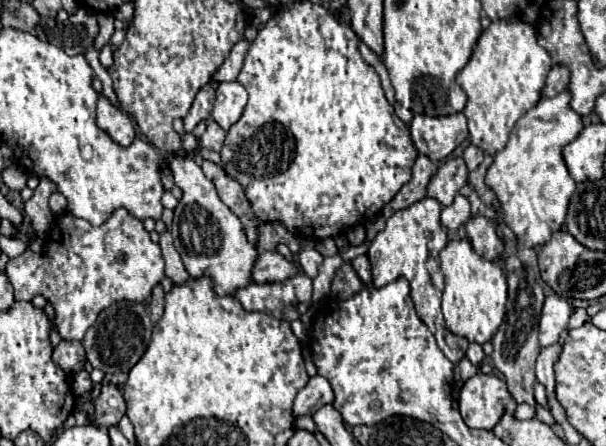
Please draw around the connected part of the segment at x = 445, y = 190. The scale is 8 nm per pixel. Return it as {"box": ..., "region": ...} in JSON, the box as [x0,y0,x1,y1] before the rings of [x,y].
{"box":[426,158,468,206],"region":[[[452,158],[444,162],[436,176],[430,180],[426,196],[436,198],[442,206],[450,206],[458,190],[468,182],[468,170],[462,158]]]}

